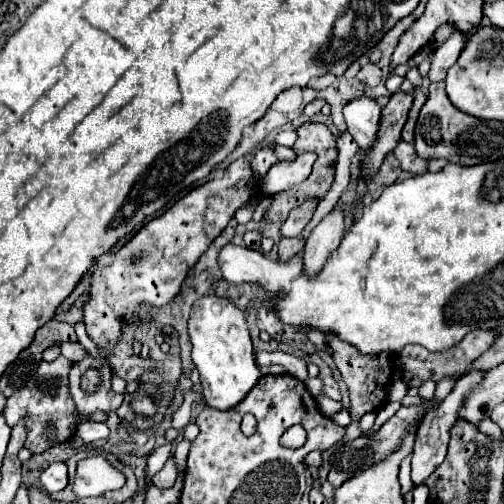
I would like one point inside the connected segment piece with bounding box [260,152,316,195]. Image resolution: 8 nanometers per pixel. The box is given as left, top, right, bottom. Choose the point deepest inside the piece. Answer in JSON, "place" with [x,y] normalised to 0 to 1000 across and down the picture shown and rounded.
{"place":[569,343]}

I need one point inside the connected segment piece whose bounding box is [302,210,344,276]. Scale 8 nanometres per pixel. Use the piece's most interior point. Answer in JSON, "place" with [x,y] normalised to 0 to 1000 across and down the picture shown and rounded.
{"place":[645,472]}

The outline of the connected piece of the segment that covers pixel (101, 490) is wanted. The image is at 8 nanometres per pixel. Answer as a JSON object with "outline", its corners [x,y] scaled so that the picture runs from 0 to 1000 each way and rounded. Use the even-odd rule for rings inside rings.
{"outline":[[[185,905],[159,913],[147,944],[147,980],[155,988],[202,984],[218,972],[234,972],[250,944],[226,929],[204,905]]]}

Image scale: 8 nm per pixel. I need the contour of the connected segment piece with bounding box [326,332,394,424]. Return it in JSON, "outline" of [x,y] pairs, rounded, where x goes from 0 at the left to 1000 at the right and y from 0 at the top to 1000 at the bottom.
{"outline":[[[647,663],[651,667],[651,694],[679,742],[679,754],[690,766],[694,778],[694,829],[698,841],[706,841],[726,817],[754,813],[770,798],[770,778],[778,766],[778,726],[782,726],[782,706],[778,702],[758,702],[758,706],[722,706],[698,690],[698,683],[675,675],[667,663]]]}

